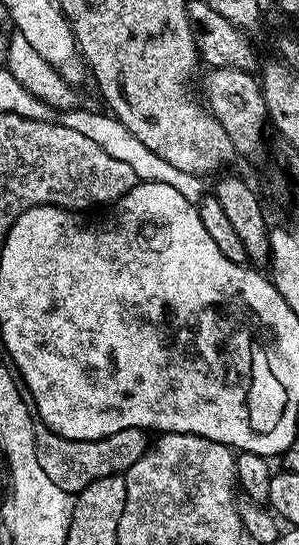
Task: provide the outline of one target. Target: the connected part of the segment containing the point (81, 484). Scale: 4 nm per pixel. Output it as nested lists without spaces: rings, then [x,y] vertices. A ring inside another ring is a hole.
[[[41,427],[37,429],[39,467],[47,471],[47,479],[51,479],[51,483],[63,487],[71,495],[76,495],[91,483],[95,483],[95,479],[116,477],[130,469],[151,444],[150,438],[145,437],[148,436],[144,429],[128,429],[98,441],[72,441]]]

